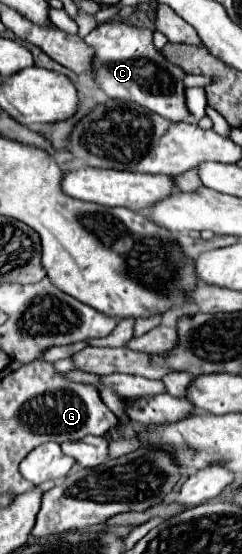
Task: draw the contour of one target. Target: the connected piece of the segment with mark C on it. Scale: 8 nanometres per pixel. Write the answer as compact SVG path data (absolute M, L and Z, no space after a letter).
M110 20L98 24L88 34L88 46L96 50L96 80L110 98L128 100L138 106L144 106L170 122L184 122L190 118L184 96L186 72L168 62L160 50L154 50L152 30L138 28L122 20Z

